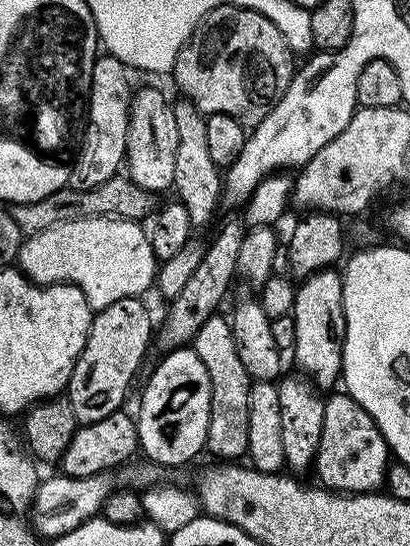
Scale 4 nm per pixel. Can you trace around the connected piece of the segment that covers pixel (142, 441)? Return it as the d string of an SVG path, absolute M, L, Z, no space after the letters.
M186 345L168 352L169 355L149 375L145 392L141 395L141 408L135 411L137 421L137 441L144 458L162 468L181 467L189 463L197 454L205 451L207 441L207 421L211 405L211 377L207 377L207 365L199 361L192 346Z

